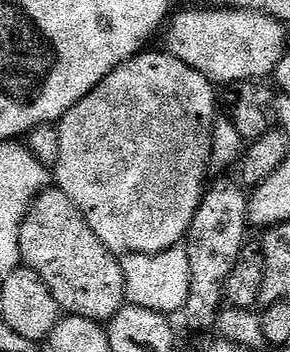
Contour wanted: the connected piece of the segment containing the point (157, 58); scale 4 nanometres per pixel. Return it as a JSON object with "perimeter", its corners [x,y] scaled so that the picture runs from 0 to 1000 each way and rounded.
{"perimeter":[[[497,142],[462,159],[403,199],[390,199],[348,230],[328,253],[266,301],[252,301],[221,324],[217,338],[200,344],[203,389],[210,392],[210,438],[203,455],[183,469],[186,520],[279,597],[279,608],[307,631],[321,665],[348,676],[348,688],[379,716],[400,722],[541,722],[634,690],[652,642],[686,594],[686,577],[700,568],[700,548],[717,531],[714,474],[731,474],[728,392],[748,349],[741,332],[741,284],[748,295],[748,250],[724,227],[710,227],[666,188],[638,188],[610,165],[586,159],[569,142],[521,148]]]}

